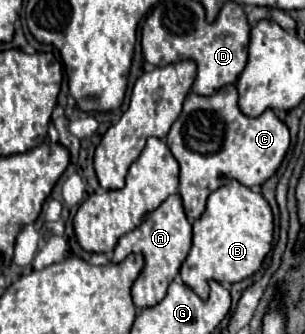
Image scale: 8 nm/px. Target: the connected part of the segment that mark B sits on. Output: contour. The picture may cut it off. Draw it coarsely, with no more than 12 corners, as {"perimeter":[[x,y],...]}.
{"perimeter":[[231,180],[193,222],[181,280],[241,282],[273,246],[267,200]]}

